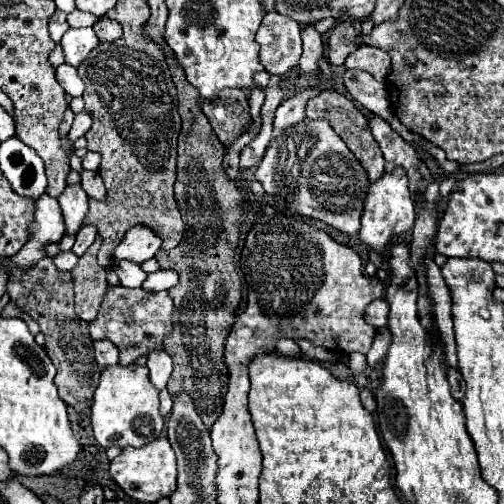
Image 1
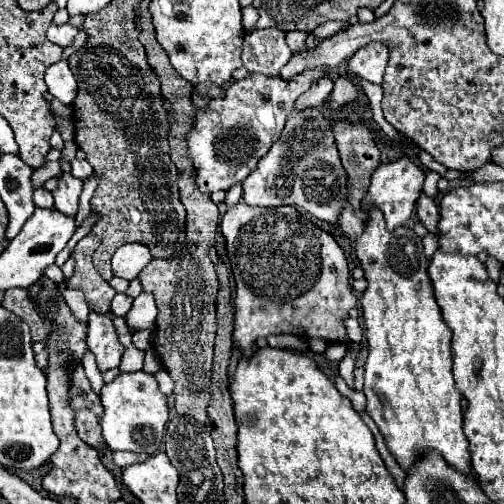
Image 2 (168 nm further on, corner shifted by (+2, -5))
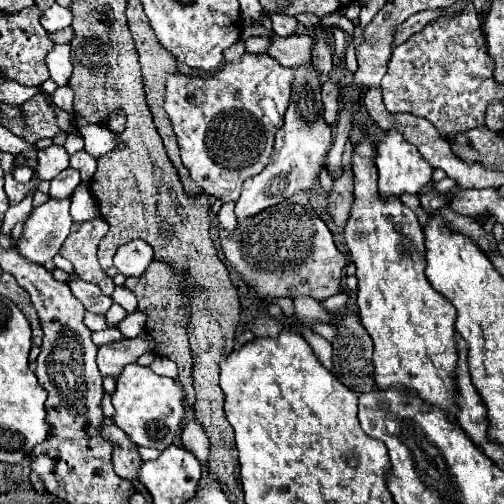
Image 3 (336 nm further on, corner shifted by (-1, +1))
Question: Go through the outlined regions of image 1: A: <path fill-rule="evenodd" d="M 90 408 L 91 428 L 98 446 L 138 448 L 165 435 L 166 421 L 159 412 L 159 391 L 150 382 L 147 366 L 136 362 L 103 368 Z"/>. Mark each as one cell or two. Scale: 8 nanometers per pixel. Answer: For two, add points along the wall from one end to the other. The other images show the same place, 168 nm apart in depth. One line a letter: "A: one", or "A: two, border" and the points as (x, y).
A: one

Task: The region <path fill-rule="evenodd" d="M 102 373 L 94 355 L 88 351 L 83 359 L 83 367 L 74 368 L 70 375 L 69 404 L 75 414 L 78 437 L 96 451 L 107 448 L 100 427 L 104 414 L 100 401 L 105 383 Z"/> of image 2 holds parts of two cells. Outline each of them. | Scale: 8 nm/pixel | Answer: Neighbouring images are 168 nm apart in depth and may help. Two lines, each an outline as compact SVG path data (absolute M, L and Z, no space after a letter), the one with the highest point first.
M88 351L85 354L83 359L83 368L84 373L90 381L92 391L100 397L105 382L102 377L103 372L100 372L98 365L96 365L95 357L92 355L91 351Z
M83 367L74 368L70 379L69 404L75 414L78 437L96 451L107 448L100 427L104 414L100 397L92 391Z

